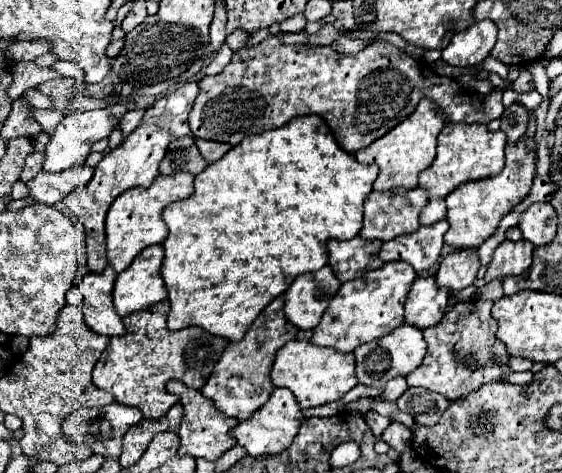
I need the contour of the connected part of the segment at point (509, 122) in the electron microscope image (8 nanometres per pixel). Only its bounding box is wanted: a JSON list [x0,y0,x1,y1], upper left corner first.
[501,104,529,142]

